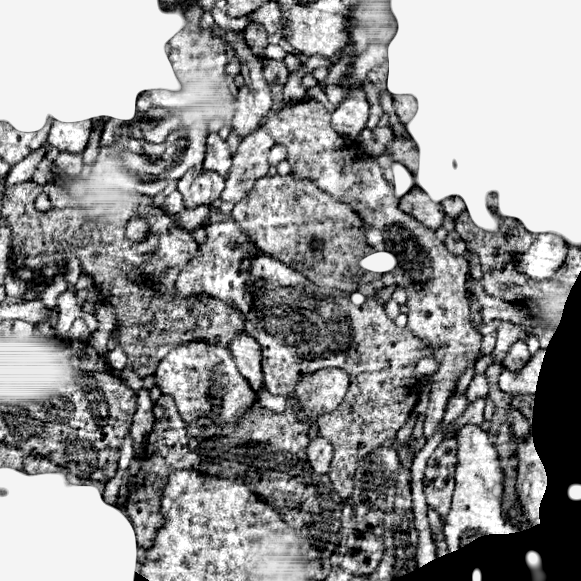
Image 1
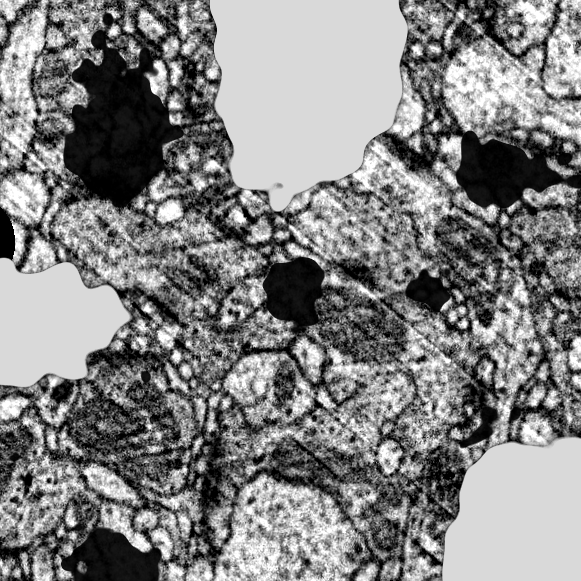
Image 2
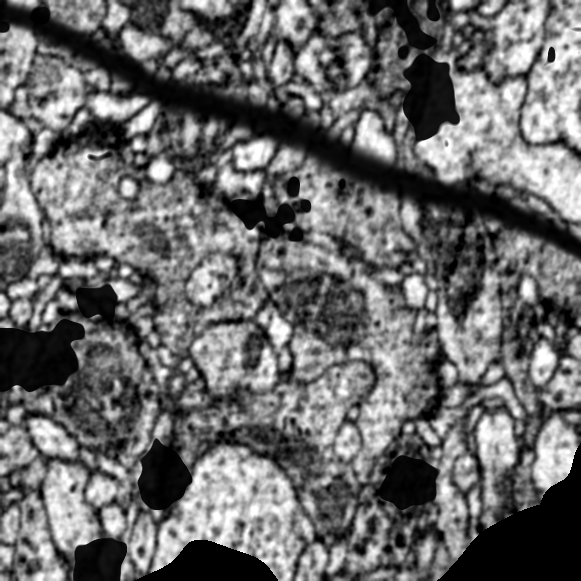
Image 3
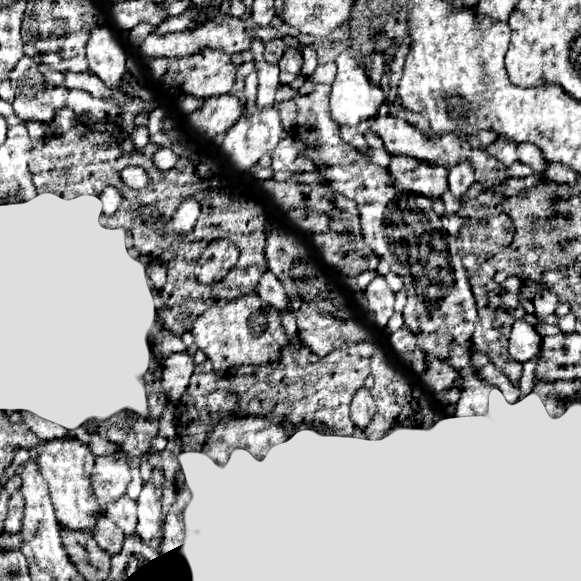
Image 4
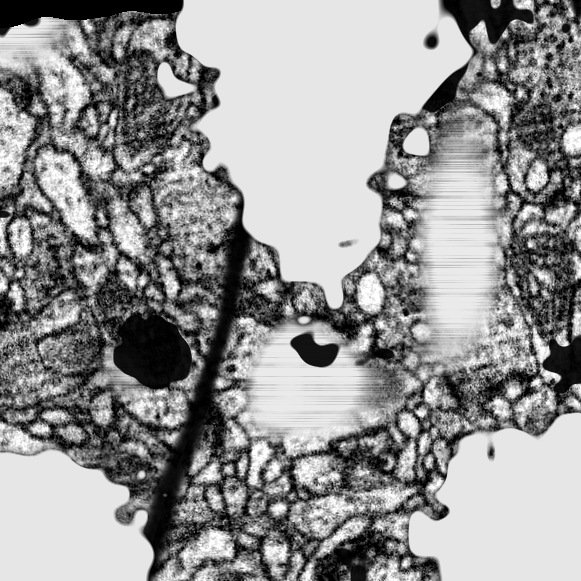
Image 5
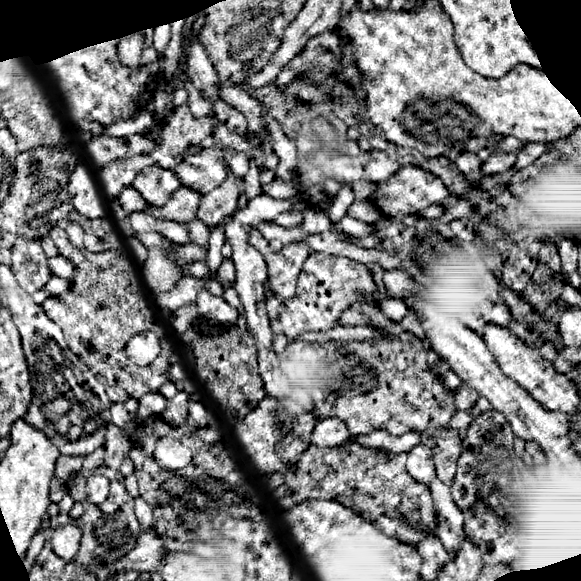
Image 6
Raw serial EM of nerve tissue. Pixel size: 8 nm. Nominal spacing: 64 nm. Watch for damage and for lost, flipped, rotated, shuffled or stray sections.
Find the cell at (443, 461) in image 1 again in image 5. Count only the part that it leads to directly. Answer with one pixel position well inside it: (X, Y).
(90, 122)

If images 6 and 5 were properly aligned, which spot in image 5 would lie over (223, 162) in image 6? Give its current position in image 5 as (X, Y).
(285, 478)

